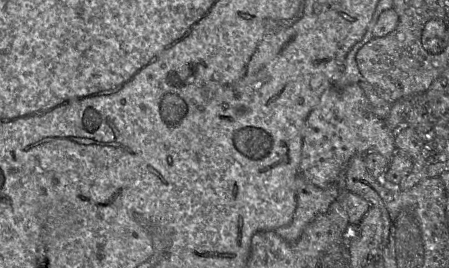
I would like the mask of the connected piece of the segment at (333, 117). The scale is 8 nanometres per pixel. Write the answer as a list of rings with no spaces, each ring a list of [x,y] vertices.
[[[349,84],[342,89],[331,87],[307,117],[299,165],[300,178],[321,188],[337,184],[349,160],[366,151],[376,151],[390,162],[396,152],[394,138],[395,133],[387,127],[384,119],[373,113],[359,85]]]

